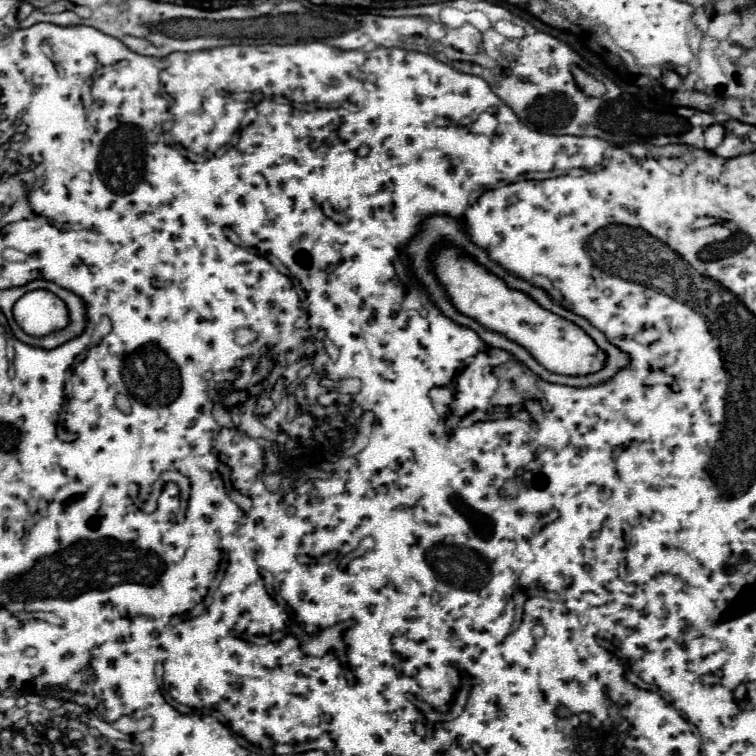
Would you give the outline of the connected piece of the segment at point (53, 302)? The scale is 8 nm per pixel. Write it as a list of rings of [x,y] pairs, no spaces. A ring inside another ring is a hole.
[[[32,290],[14,304],[14,318],[26,334],[46,336],[68,324],[68,310],[56,294],[48,290]]]

